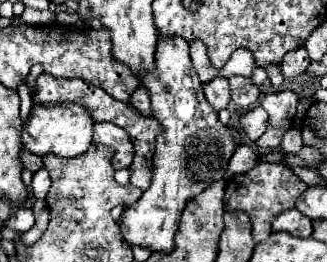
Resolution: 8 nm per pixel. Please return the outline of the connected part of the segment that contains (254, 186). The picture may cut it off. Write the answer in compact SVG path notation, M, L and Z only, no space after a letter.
M257 164L247 174L239 174L227 182L223 206L225 212L245 212L251 218L251 234L255 244L265 242L271 236L271 222L279 212L293 208L295 200L303 194L305 182L301 182L297 175L282 164Z

